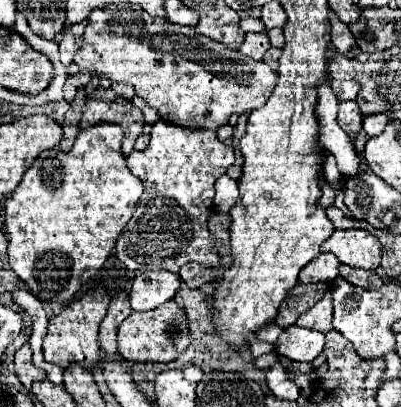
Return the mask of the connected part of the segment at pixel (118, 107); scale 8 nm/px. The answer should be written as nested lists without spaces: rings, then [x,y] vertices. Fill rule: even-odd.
[[[95,89],[83,107],[83,119],[79,123],[81,129],[101,123],[113,121],[125,129],[125,157],[131,153],[135,139],[143,133],[143,113],[127,99],[117,95],[113,89]]]

